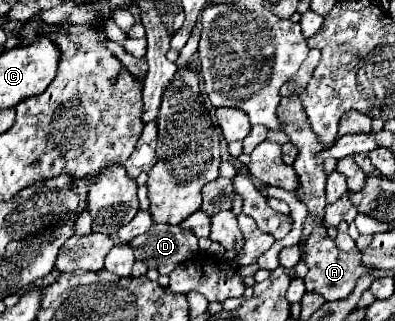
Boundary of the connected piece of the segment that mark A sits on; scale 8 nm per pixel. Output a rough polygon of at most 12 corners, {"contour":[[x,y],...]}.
{"contour":[[323,226],[307,238],[307,290],[345,300],[375,272],[341,252]]}

